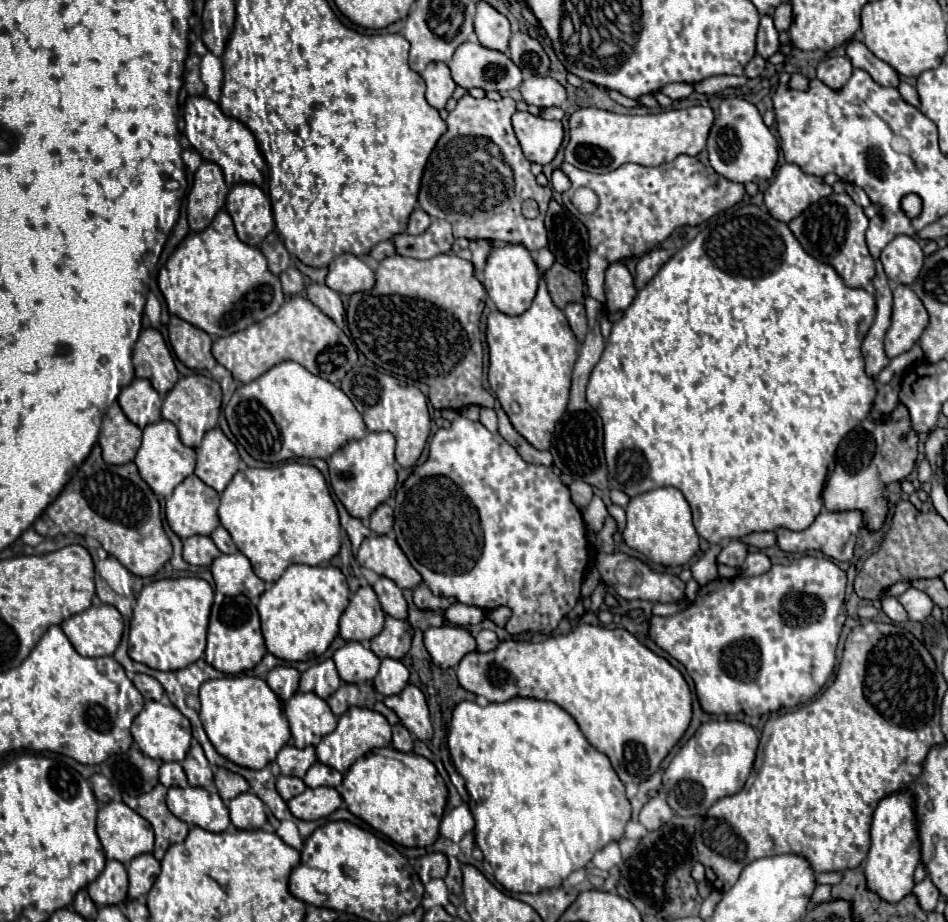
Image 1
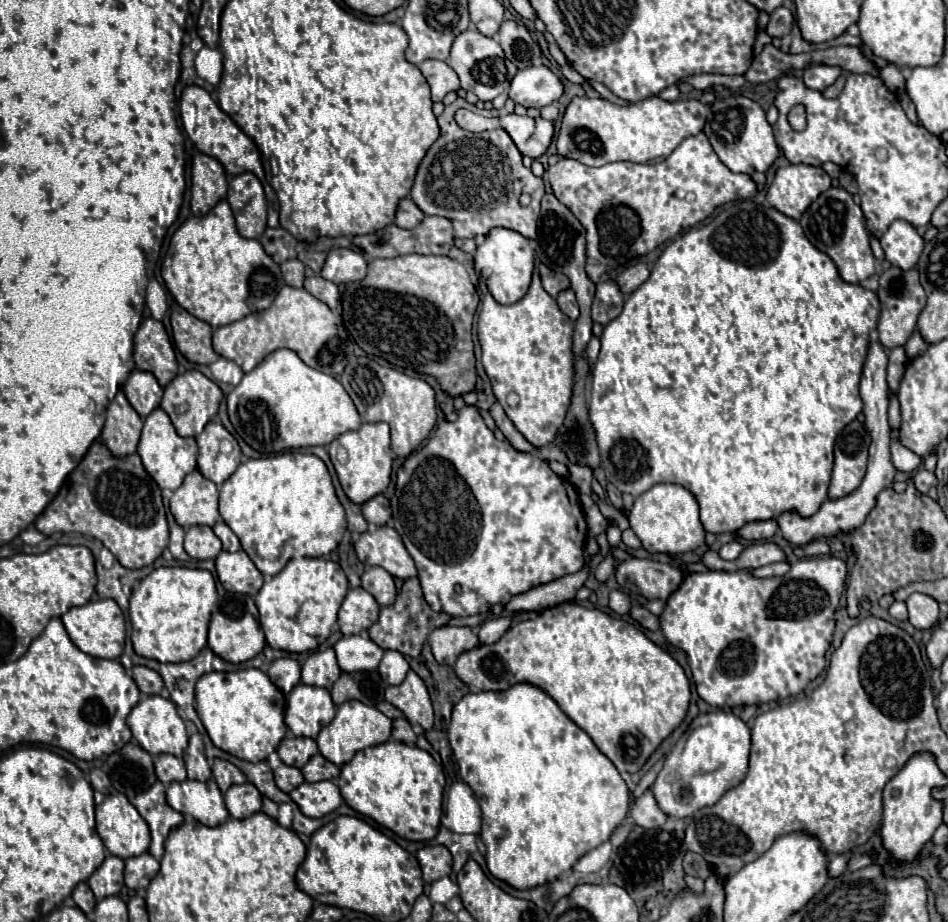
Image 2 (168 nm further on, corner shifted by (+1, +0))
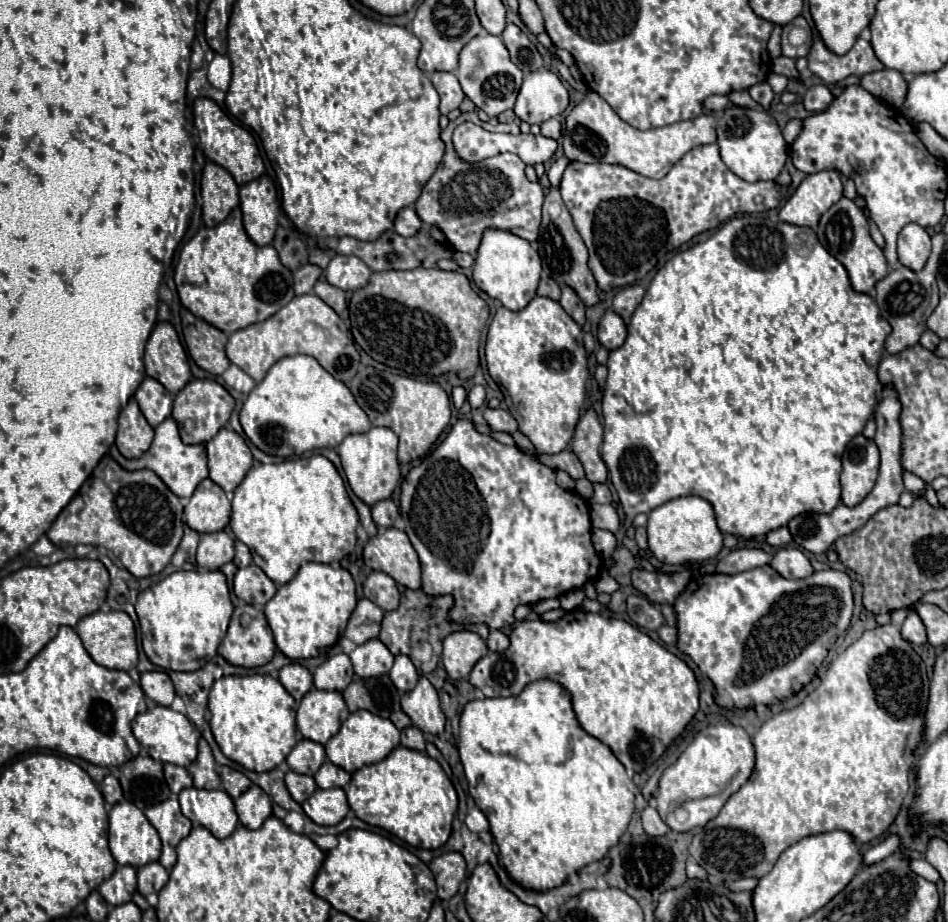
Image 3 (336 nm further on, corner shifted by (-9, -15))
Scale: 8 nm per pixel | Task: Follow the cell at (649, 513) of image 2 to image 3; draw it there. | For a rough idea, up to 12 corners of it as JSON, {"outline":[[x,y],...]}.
{"outline":[[678,497],[648,515],[648,549],[666,565],[722,549],[712,505]]}

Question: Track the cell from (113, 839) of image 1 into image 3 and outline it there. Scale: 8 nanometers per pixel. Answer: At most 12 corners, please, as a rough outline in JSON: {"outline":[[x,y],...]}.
{"outline":[[116,803],[108,844],[118,865],[158,861],[162,845],[146,815]]}

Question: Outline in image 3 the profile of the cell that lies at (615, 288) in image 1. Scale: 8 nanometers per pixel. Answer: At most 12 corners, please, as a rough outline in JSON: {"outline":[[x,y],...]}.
{"outline":[[608,309],[598,327],[598,341],[616,349],[626,341],[626,323]]}

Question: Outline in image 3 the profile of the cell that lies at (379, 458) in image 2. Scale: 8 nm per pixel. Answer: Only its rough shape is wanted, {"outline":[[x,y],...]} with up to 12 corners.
{"outline":[[388,427],[348,435],[338,455],[354,495],[372,507],[400,481]]}

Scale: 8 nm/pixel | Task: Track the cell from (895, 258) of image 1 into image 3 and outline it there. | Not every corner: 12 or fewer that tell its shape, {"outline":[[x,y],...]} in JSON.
{"outline":[[916,223],[898,235],[898,259],[922,271],[930,257],[930,237]]}

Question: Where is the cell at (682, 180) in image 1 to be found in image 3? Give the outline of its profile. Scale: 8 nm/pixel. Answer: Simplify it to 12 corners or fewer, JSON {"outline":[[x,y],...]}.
{"outline":[[716,143],[662,179],[566,167],[560,193],[602,291],[738,213],[780,203]]}

